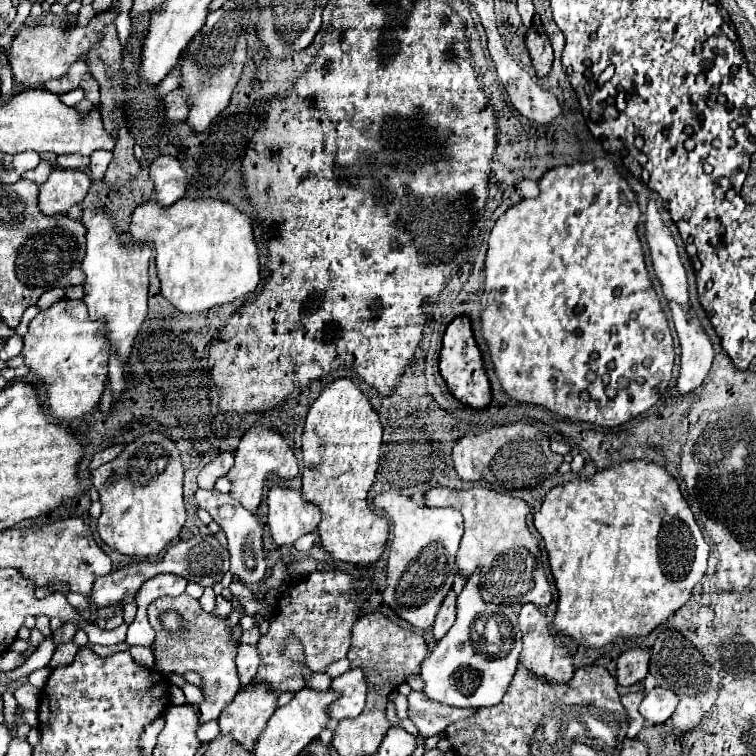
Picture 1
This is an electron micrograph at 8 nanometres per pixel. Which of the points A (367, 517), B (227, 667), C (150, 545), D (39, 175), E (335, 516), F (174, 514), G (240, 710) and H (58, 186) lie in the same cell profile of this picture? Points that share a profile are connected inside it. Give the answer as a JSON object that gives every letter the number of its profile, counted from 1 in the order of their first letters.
{"A":1,"B":2,"C":3,"D":4,"E":1,"F":3,"G":5,"H":6}

